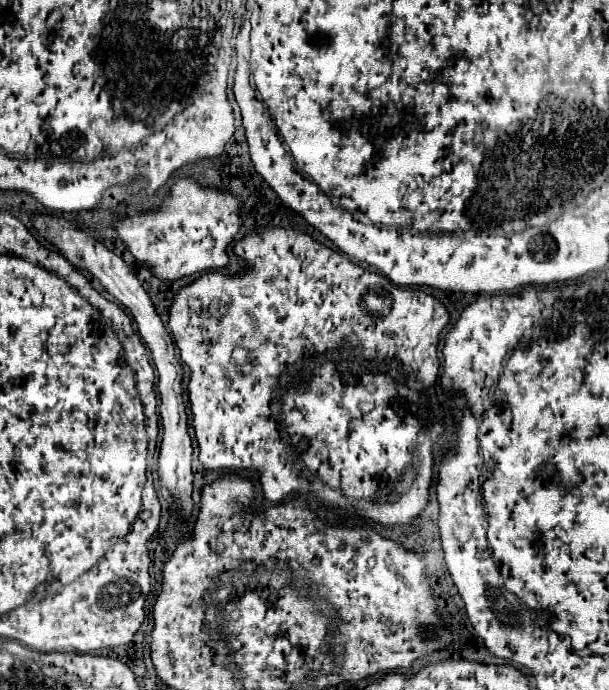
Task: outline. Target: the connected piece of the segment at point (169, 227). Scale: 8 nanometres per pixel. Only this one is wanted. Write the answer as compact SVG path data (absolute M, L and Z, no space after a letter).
M189 178L175 182L171 198L159 210L115 224L121 240L139 264L149 266L161 280L177 280L187 274L201 274L225 266L229 262L225 248L239 232L239 226L239 202L231 194L205 190Z

